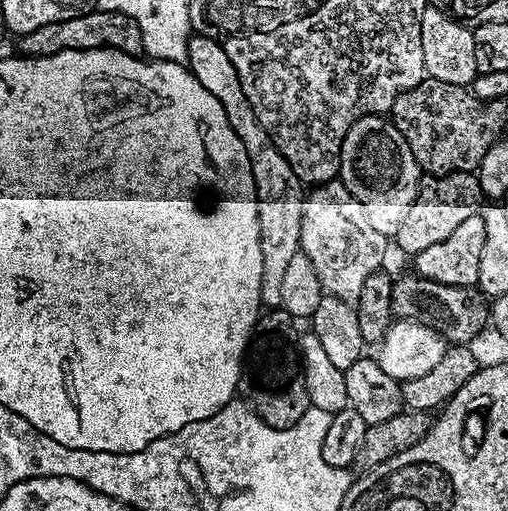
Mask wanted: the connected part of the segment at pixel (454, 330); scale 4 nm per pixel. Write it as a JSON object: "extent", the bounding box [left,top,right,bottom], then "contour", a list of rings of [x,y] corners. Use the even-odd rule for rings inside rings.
{"extent":[392,275,489,343],"contour":[[[418,275],[410,276],[399,277],[392,287],[392,307],[396,318],[424,322],[436,329],[449,343],[474,342],[474,337],[483,328],[488,328],[489,305],[478,288],[457,287],[430,281]]]}

